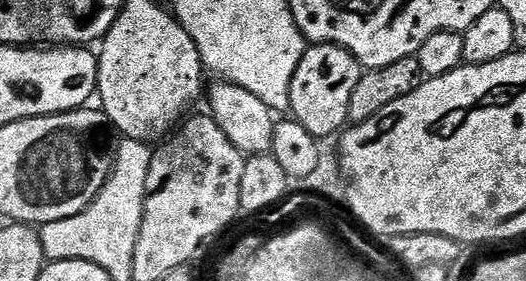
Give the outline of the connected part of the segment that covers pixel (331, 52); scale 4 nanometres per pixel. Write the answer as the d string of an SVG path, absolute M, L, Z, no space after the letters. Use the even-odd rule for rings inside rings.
M333 43L306 46L299 69L295 69L295 77L291 81L289 111L292 118L319 141L325 141L328 135L336 136L349 123L351 93L355 93L355 85L359 85L362 74L361 64L347 49Z

